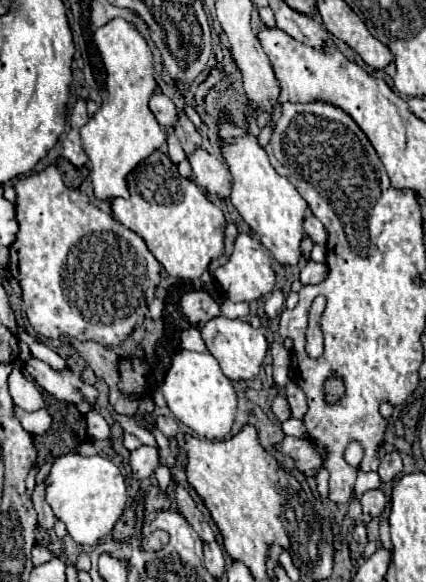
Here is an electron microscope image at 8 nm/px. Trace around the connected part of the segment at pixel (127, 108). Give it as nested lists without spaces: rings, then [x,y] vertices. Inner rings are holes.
[[[113,19],[95,31],[95,45],[107,71],[109,99],[107,105],[103,105],[87,125],[81,127],[81,141],[91,163],[93,195],[99,201],[107,201],[129,195],[127,175],[157,151],[167,135],[149,109],[149,97],[153,89],[157,89],[157,81],[153,77],[153,59],[145,39],[135,33],[127,21]]]

